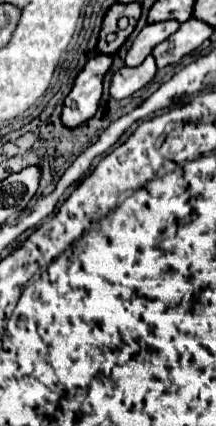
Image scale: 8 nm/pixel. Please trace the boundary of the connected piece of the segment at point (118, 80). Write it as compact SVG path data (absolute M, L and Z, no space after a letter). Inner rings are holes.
M147 56L147 60L141 66L119 68L111 78L111 86L109 86L111 98L121 100L121 98L131 96L133 92L141 90L155 76L155 72L157 72L157 66L151 56Z

